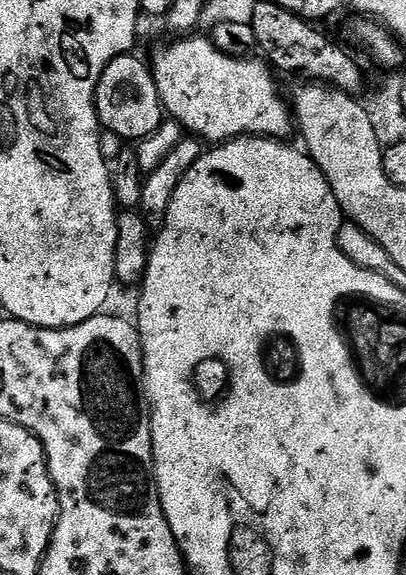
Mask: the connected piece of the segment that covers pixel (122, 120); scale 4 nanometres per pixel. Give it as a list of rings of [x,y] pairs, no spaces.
[[[129,52],[110,60],[110,64],[102,72],[96,89],[96,111],[104,130],[109,130],[125,140],[143,140],[155,132],[164,121],[166,111],[160,103],[156,81],[149,63],[135,58]]]

